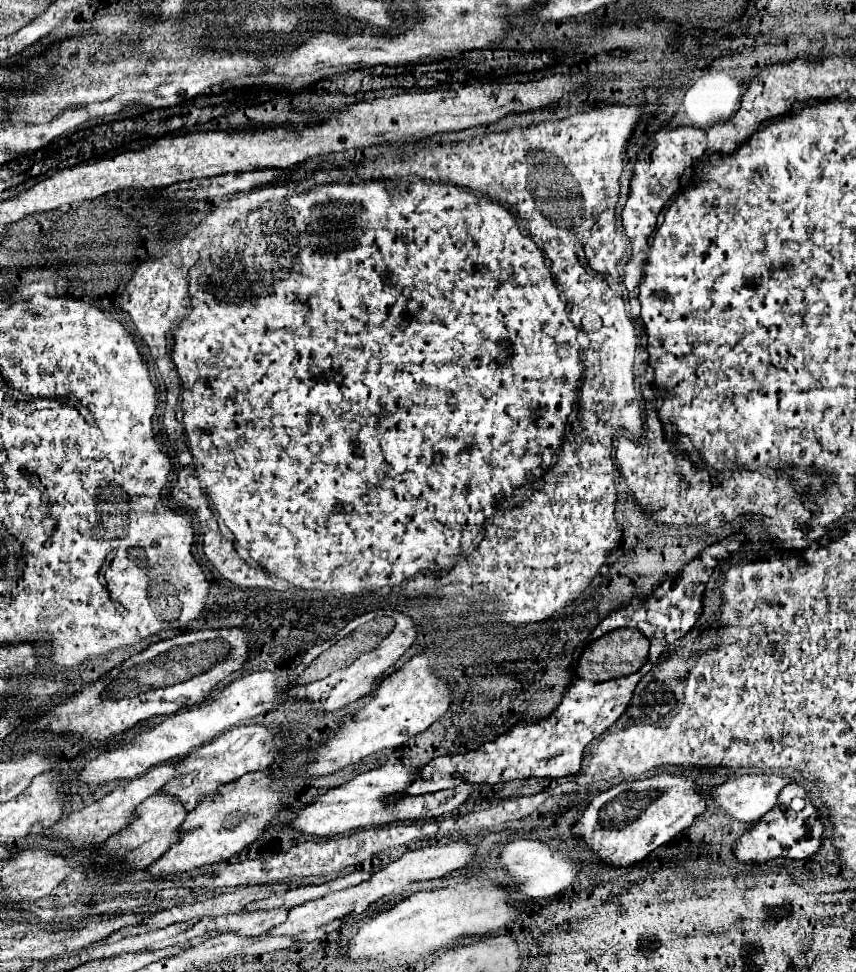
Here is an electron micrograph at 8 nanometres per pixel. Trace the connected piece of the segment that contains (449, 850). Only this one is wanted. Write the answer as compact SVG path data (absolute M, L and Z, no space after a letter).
M455 841L455 843L447 843L447 845L435 845L435 847L425 847L425 849L405 853L401 859L389 863L381 871L373 873L371 879L367 879L367 881L363 881L355 887L349 887L349 889L343 889L343 891L333 891L333 893L329 893L329 895L325 895L317 901L309 901L309 903L303 903L303 905L297 905L297 907L289 909L285 923L273 927L269 931L269 935L289 935L289 937L295 937L297 941L305 941L305 943L321 941L331 931L337 931L343 921L361 915L371 903L379 901L381 897L391 895L395 891L401 891L409 883L441 879L447 873L465 867L467 863L473 861L473 853L475 853L475 847L465 843L465 841Z

